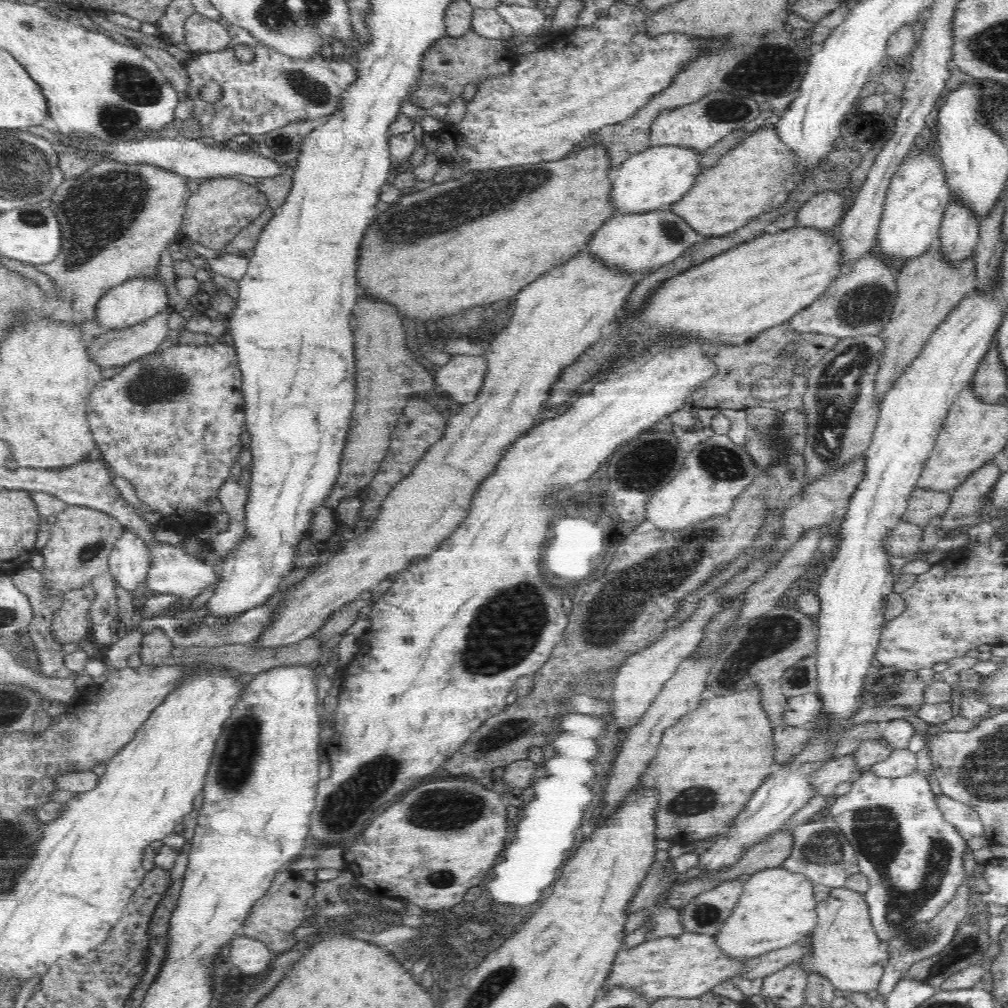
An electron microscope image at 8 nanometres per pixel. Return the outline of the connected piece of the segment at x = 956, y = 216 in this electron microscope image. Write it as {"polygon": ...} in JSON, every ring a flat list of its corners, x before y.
{"polygon":[[951,198,939,228,943,258,951,264,960,264,975,256,980,225,975,212]]}

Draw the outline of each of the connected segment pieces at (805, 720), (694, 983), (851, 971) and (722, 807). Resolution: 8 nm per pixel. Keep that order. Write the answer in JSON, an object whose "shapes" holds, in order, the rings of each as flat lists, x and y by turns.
{"shapes":[[[817,692,789,698,783,712,783,718,785,718,783,724,798,727,809,726,810,720,816,718,821,708,822,701]],[[684,933,678,937,647,939,639,946,618,952,602,991,630,988,654,1002,662,998,699,998,729,978,745,972,746,958,737,960,722,953,714,937]],[[832,888,828,900,817,902,818,925,810,934,812,949,798,962,805,972,818,975,830,982,839,991,870,994,878,989,884,973,882,960,889,955,880,949,881,941,871,924,865,895,849,888]],[[752,687,742,692,730,693,728,696,704,700,694,712,685,714,678,724,668,728,662,734,658,756,650,762,646,776,642,778,646,786,656,786,660,794,660,806,658,812,654,812,656,839,684,845,715,836,726,829,745,807,752,792,762,784,762,780,766,780,766,777,777,769,772,736,774,725,762,709,760,690,758,687]]]}

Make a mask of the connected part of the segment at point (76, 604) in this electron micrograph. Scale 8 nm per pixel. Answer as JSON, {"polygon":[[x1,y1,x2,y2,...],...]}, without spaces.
{"polygon":[[90,584,64,593,63,603,54,611,50,624,52,635,58,639,58,643,74,644,89,638,89,608,94,597]]}

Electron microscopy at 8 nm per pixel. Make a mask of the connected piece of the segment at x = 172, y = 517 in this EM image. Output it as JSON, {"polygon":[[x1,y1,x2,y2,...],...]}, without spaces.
{"polygon":[[175,343,172,347,168,347,166,349,152,352,150,355,142,356,142,358,135,360,134,362,128,363,125,365,126,368,120,371,117,375,114,375,112,378,109,379,102,379,100,384,96,384,94,388,92,388,92,392,90,392,90,400,88,400,88,406,86,406,86,414,88,414,88,422,90,422,90,430,94,432,94,442,97,445,98,449,102,453,104,457,104,462,110,468,111,473,114,477,122,477,126,480,130,480,130,483,136,489,136,494,139,500,141,500,147,507,152,509,153,512,160,513,162,515,162,519,165,520,168,524,175,527,178,531,184,529,184,526,187,523,190,523,190,520,186,520,187,517,190,516,194,517,192,512,197,512,200,507,205,506,205,504,209,501,211,497,216,497,217,493,219,492,222,484,230,479,230,472,235,463,238,463,238,459,241,455,241,448,242,448,242,440,240,440,240,434,247,430,246,421,245,421,245,402,244,402,244,395,242,392,242,373,238,366,237,361,237,354,235,353,235,348,231,345,227,345,226,343,214,343,213,345,183,345,179,343]]}

